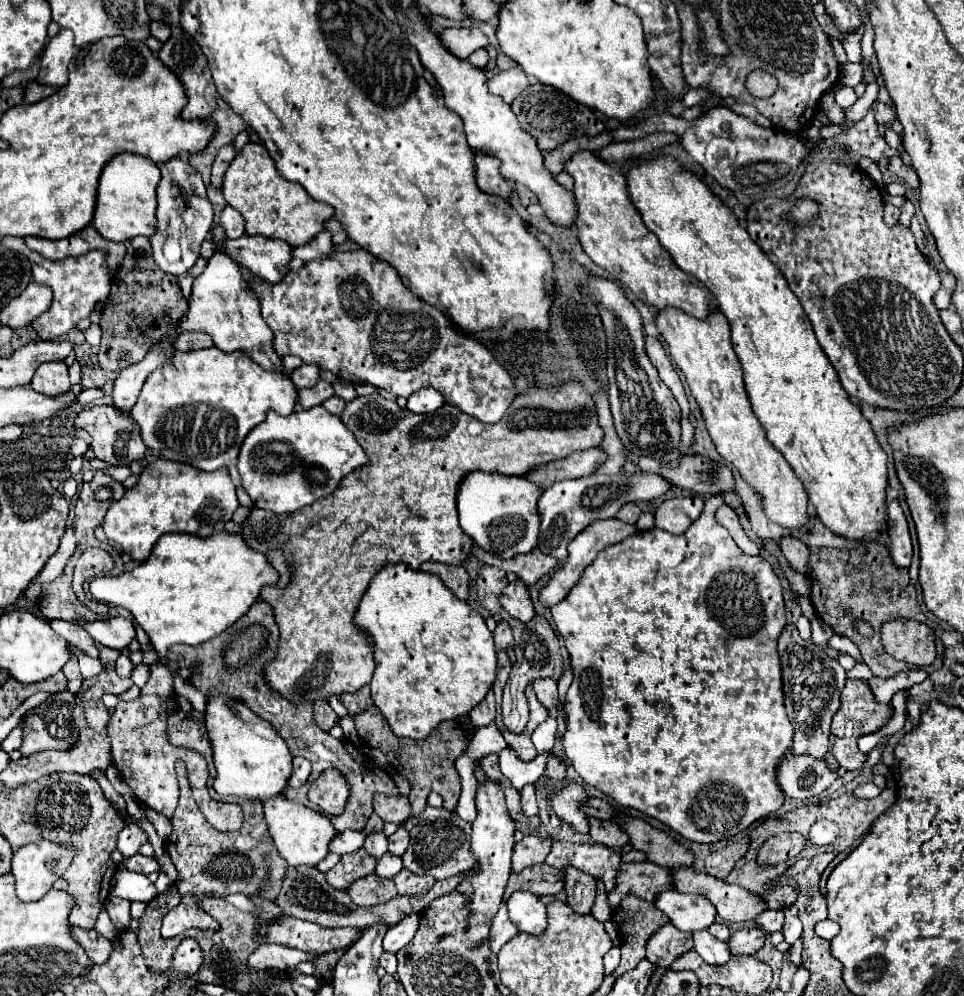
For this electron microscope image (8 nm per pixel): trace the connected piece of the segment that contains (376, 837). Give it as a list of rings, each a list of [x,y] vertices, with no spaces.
[[[373,833],[367,837],[365,847],[363,847],[369,855],[373,855],[375,859],[379,859],[383,853],[387,853],[387,837],[383,833]]]

